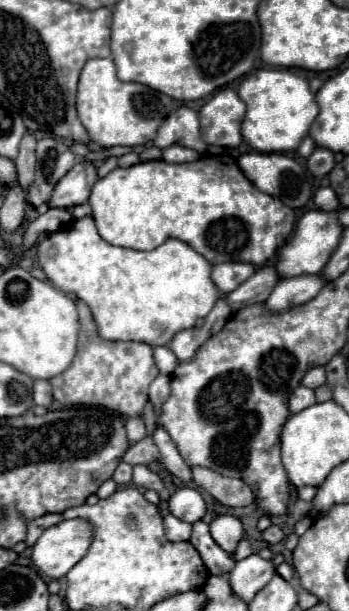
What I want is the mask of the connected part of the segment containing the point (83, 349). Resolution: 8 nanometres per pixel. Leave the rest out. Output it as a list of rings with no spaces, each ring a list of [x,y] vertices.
[[[77,301],[81,333],[79,351],[73,365],[59,377],[51,379],[53,397],[63,405],[101,405],[125,417],[141,415],[149,383],[159,375],[153,361],[153,349],[137,341],[107,341],[99,335],[95,319],[83,301]]]

